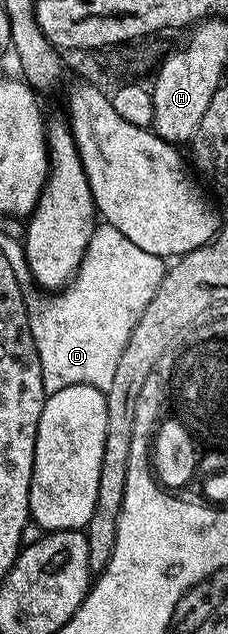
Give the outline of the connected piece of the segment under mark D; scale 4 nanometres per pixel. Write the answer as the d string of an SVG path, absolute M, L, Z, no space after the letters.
M101 221L94 226L91 241L87 241L85 256L72 281L56 293L46 294L46 299L30 298L27 303L29 328L39 353L43 389L46 393L67 389L67 385L91 385L103 392L111 389L115 365L119 365L123 345L127 345L127 337L131 337L135 321L139 321L143 309L147 309L147 301L155 297L155 289L159 289L159 281L163 281L166 270L164 258L139 249L138 245L129 241L111 224Z

